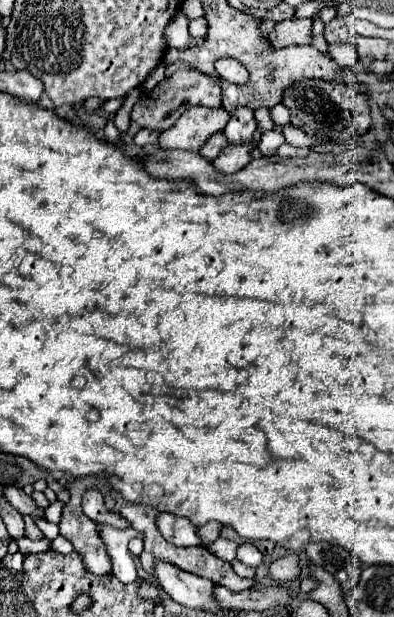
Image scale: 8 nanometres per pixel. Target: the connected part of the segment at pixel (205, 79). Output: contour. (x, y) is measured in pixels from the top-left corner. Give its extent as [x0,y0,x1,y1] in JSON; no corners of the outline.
[132,68,222,132]

